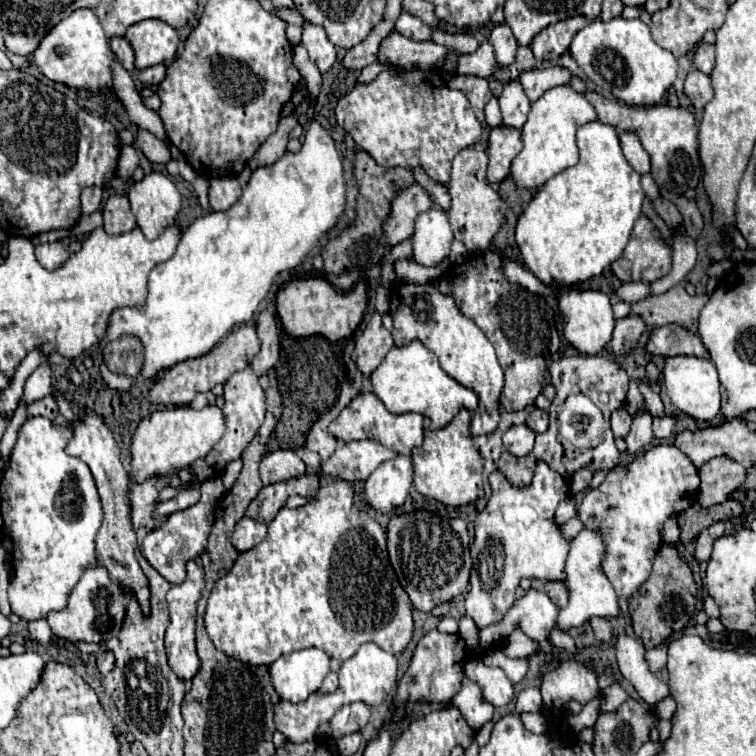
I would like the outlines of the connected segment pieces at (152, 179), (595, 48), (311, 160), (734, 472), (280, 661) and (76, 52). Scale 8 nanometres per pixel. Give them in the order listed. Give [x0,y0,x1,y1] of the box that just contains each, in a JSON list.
[[129,172,181,240],[571,18,677,106],[101,120,345,380],[699,456,747,508],[269,648,329,704],[33,8,113,90]]

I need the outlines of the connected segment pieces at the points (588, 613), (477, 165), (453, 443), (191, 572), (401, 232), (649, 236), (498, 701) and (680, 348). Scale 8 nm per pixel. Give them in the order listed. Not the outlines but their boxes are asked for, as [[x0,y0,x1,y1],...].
[[557,530,619,630],[445,148,505,254],[411,410,483,506],[165,562,203,680],[385,182,435,246],[611,216,671,282],[465,658,513,706],[647,324,709,358]]

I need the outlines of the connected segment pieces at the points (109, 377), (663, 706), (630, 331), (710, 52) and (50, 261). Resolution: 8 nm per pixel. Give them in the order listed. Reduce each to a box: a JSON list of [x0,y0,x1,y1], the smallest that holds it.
[[99,368,127,390],[655,696,675,720],[607,314,647,356],[693,44,715,74],[35,240,71,270]]

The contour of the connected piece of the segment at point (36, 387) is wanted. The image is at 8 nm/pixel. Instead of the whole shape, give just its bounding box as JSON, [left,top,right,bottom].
[21,362,51,404]

